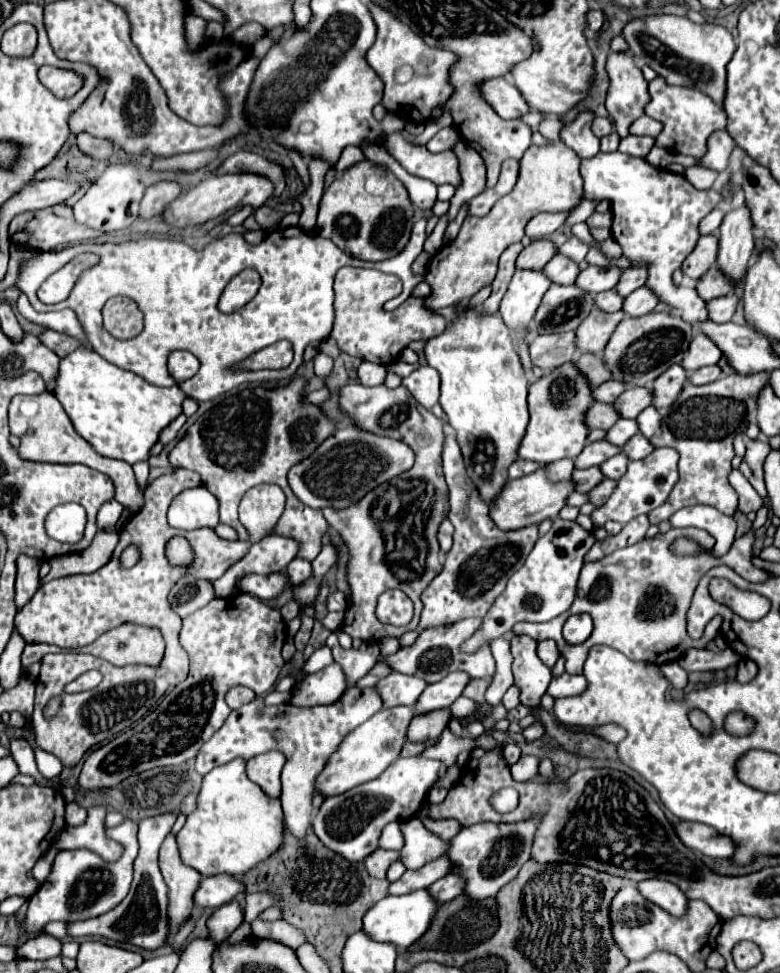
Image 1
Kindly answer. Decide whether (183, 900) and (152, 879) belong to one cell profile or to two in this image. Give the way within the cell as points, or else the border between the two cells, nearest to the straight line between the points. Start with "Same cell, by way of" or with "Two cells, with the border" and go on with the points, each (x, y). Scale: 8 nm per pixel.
Two cells, with the border (170, 834), (167, 835), (165, 842), (160, 848), (158, 864), (168, 887), (168, 912), (171, 928), (170, 934), (172, 935)

